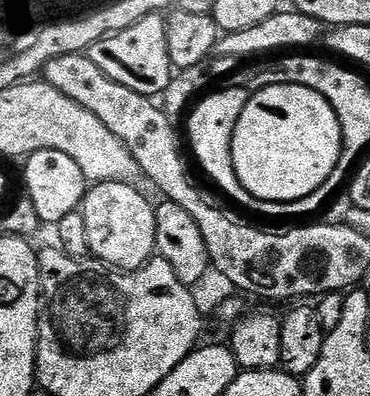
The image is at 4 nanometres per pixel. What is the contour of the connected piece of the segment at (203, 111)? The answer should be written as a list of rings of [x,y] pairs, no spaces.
[[[228,85],[224,91],[215,91],[212,95],[204,94],[202,98],[198,100],[190,108],[189,114],[186,116],[187,119],[187,135],[185,131],[185,139],[191,142],[191,151],[195,154],[195,159],[199,162],[199,167],[232,199],[235,203],[240,203],[243,207],[249,207],[257,211],[267,211],[269,204],[265,201],[261,201],[257,197],[253,197],[250,193],[247,192],[241,185],[241,181],[237,177],[237,173],[233,167],[233,133],[237,129],[237,121],[241,117],[241,113],[245,109],[249,98],[249,92],[245,87],[237,87],[234,85]]]

